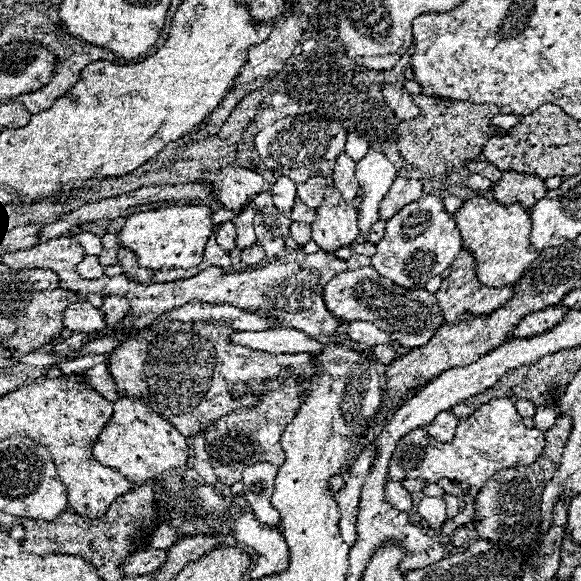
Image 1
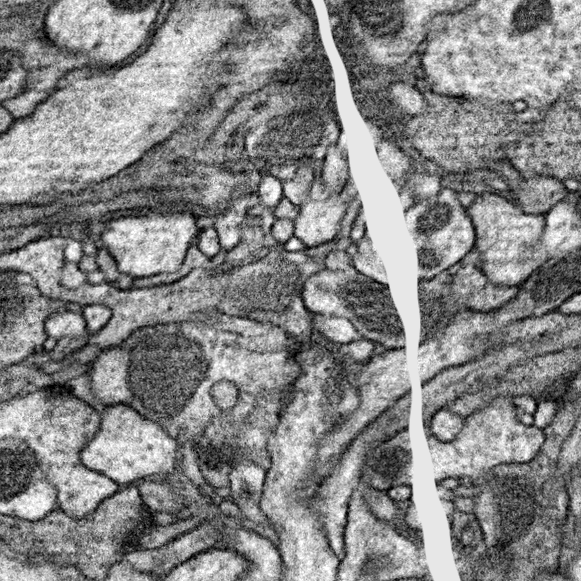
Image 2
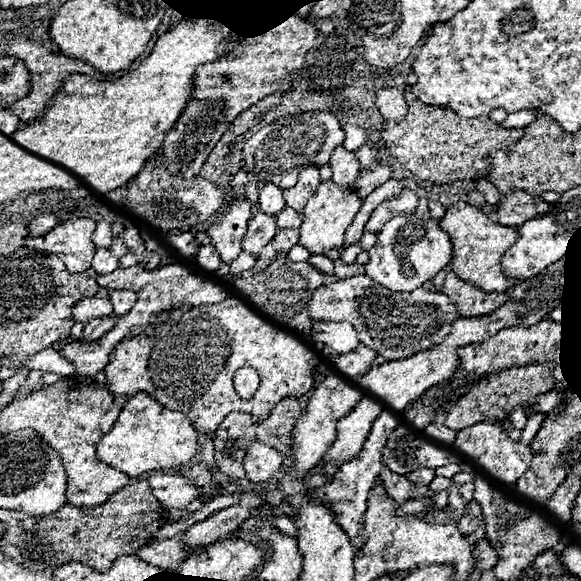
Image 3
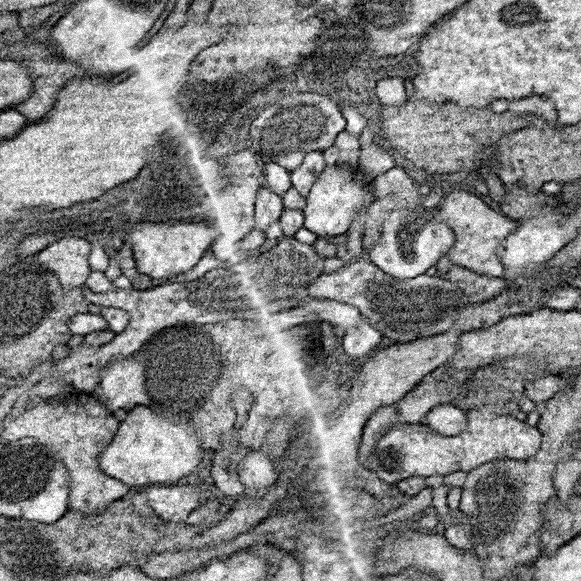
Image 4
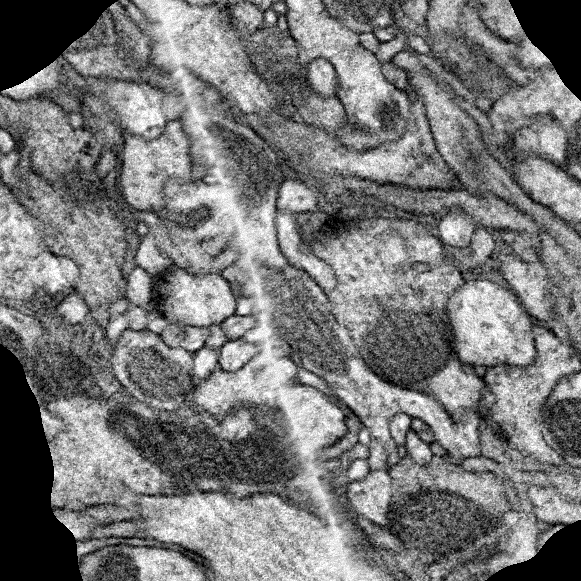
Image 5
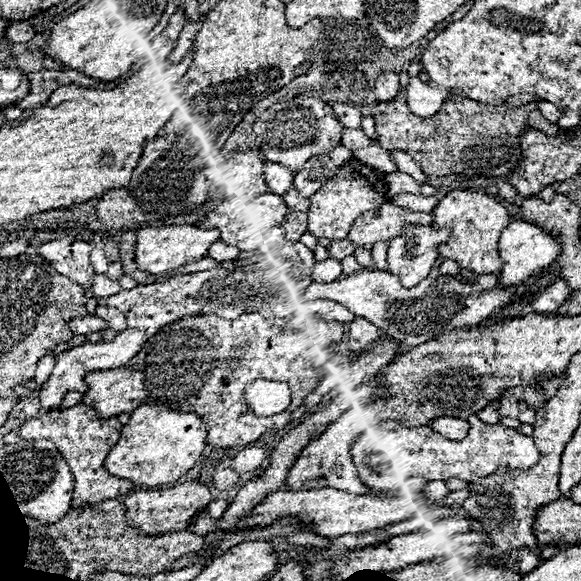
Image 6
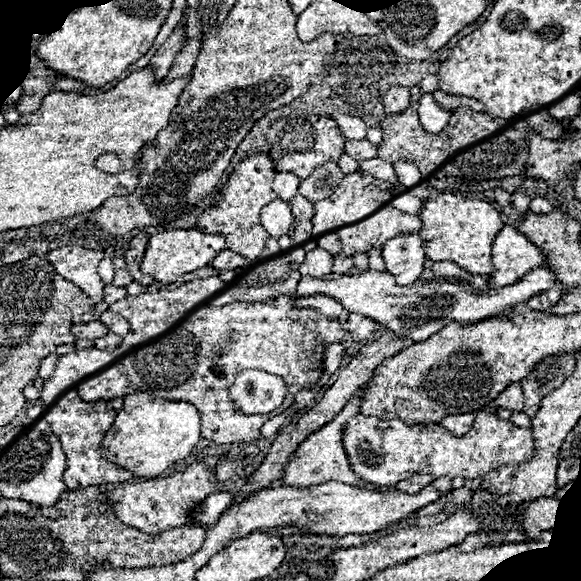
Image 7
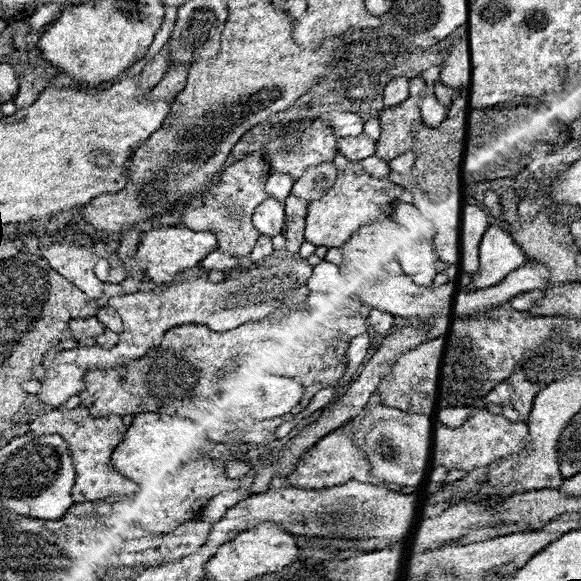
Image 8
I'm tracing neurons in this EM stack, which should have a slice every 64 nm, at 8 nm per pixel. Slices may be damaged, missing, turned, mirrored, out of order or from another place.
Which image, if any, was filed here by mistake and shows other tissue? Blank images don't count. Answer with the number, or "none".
none

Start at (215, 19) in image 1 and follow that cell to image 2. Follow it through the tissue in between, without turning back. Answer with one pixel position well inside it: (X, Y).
(93, 126)

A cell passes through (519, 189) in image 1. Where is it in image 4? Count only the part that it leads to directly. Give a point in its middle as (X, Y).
(520, 204)

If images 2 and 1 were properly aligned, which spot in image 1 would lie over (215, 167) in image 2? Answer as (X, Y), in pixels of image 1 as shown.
(228, 164)

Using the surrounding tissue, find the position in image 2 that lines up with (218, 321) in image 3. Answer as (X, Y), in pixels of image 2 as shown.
(193, 338)

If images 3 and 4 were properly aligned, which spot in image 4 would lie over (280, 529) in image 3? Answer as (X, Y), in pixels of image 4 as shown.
(276, 544)

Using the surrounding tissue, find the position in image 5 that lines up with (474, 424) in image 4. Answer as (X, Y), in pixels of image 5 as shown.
(313, 54)

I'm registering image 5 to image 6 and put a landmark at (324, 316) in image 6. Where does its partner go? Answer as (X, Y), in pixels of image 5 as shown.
(296, 240)

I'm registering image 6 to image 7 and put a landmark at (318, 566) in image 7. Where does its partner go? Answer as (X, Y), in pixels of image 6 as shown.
(313, 569)

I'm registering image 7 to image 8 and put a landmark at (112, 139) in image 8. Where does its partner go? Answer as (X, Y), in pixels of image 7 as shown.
(119, 142)

